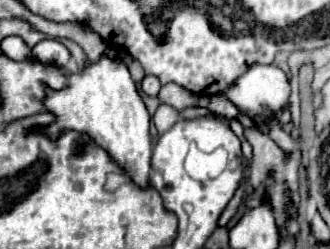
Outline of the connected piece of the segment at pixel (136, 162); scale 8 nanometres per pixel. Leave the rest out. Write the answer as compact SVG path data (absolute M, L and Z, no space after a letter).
M100 56L100 60L90 64L86 70L68 74L68 86L60 92L48 92L44 106L56 116L56 122L46 130L52 138L56 138L66 128L90 134L90 138L94 138L114 162L128 170L130 178L138 186L148 186L152 156L148 132L150 114L138 96L134 80L130 78L130 72L122 60Z

